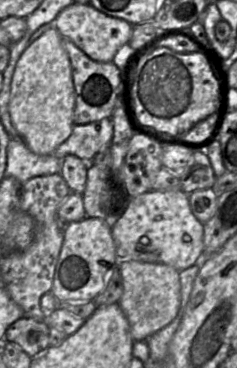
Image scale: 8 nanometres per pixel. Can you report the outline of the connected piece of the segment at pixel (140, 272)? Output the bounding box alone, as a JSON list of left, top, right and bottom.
[119,259,180,341]

